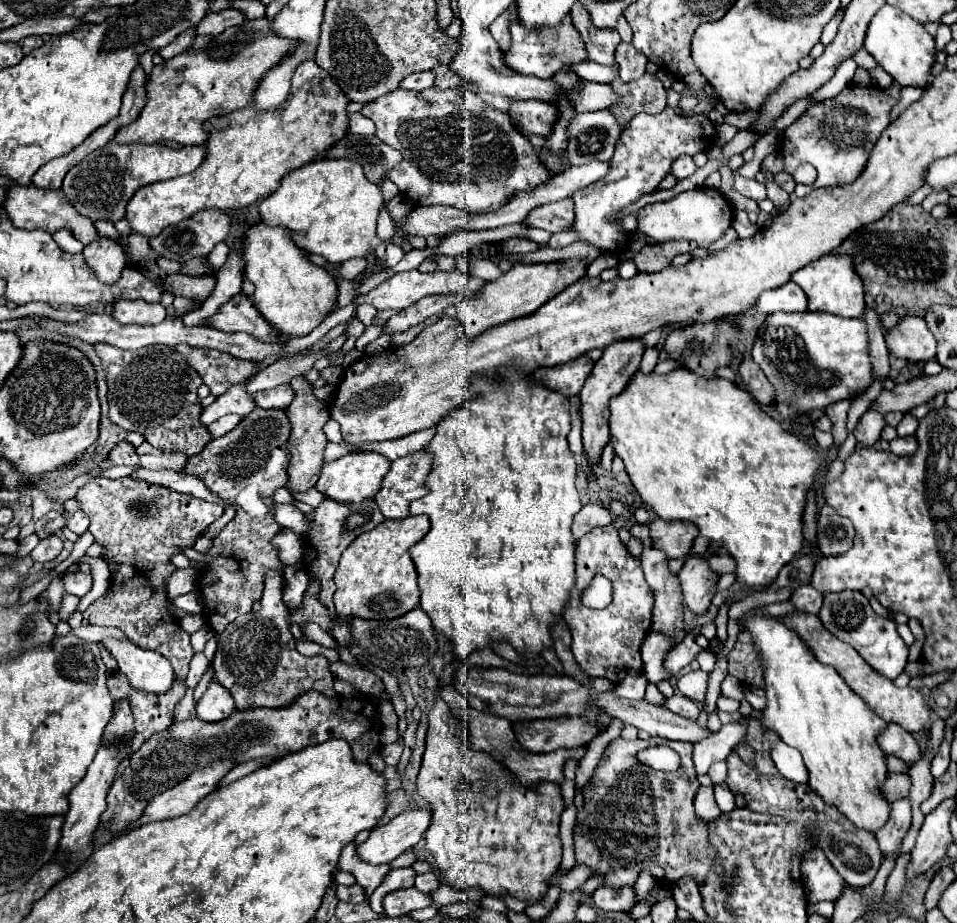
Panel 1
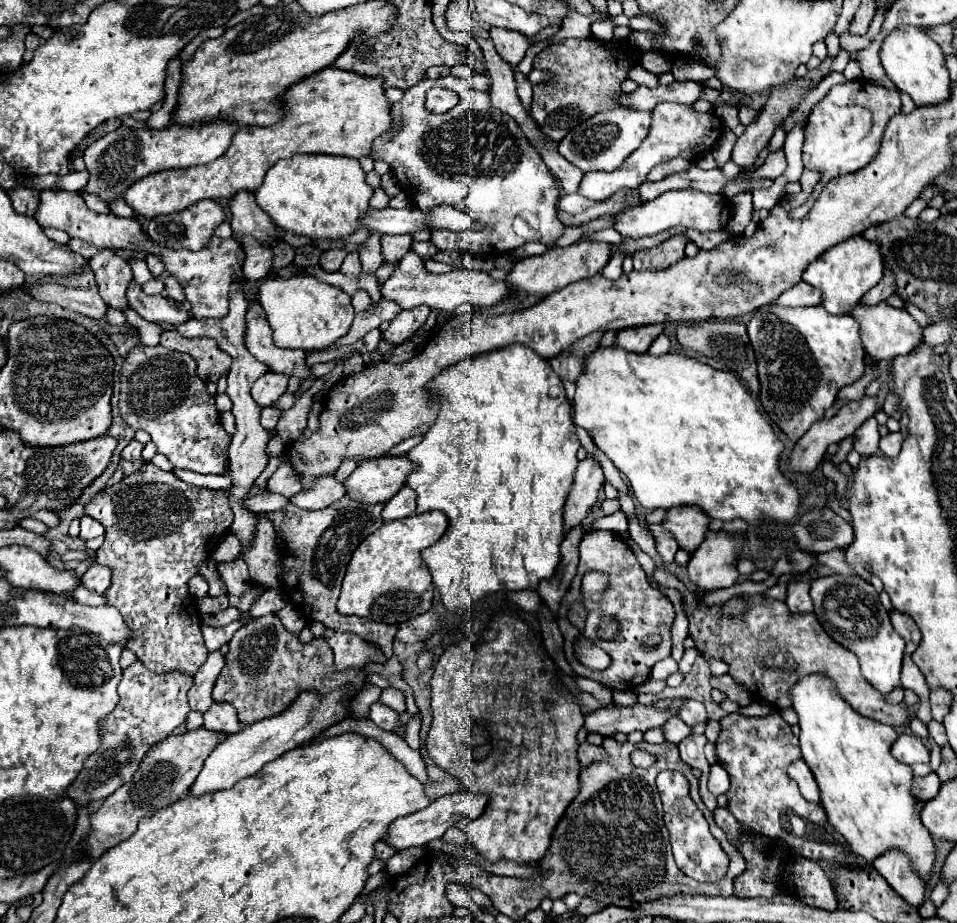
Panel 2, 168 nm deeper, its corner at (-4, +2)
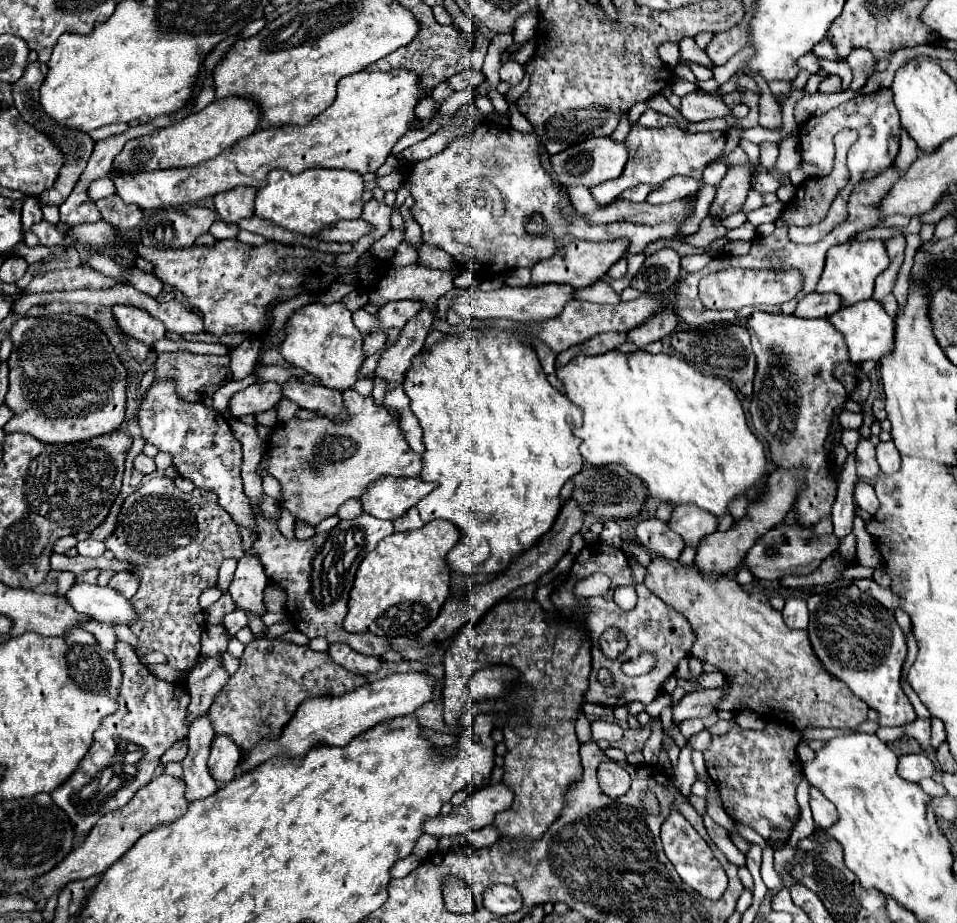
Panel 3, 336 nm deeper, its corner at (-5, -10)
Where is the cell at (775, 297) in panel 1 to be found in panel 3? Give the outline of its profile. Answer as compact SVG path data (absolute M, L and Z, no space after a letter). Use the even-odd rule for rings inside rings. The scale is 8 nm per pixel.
M809 293L805 295L799 303L793 315L797 317L821 317L821 319L829 319L835 311L841 309L841 299L835 297L835 293L827 293L827 295L819 295L819 293Z

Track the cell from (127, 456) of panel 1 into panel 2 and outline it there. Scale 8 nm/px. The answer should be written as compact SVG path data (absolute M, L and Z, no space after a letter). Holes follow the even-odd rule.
M132 439L132 441L124 447L124 451L122 451L122 459L126 459L126 461L138 461L138 459L142 457L142 449L144 449L144 445L138 443L136 439Z

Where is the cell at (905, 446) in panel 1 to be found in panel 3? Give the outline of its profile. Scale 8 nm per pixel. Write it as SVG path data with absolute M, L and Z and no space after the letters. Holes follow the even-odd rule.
M893 441L877 445L877 461L879 461L879 467L883 473L895 473L899 469L901 457L899 457L899 451Z

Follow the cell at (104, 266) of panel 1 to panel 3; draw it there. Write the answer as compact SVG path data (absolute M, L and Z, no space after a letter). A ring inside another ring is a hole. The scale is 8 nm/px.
M113 305L113 317L127 335L143 341L145 345L163 339L167 331L161 321L149 317L149 313L145 313L143 309L133 309L131 305Z

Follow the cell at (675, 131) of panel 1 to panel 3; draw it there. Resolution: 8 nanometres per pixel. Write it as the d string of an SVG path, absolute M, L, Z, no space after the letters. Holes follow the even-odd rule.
M633 125L625 143L629 145L629 161L621 177L613 181L605 181L597 187L591 187L591 195L599 205L609 205L615 201L625 189L631 189L641 183L661 185L665 179L673 175L687 175L693 179L701 179L703 169L723 155L725 133L709 131L709 133L687 133L679 127L661 127L661 129L645 129L641 125Z

